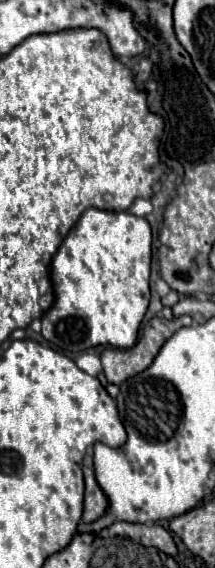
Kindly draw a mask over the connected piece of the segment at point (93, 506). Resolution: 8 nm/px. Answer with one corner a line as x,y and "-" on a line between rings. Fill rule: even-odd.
89,448
89,452
83,458
83,472
85,472
85,510
83,510
83,522
95,522
95,520
99,520
107,512
109,500
107,500
105,492
101,490
101,486
95,480
91,448

